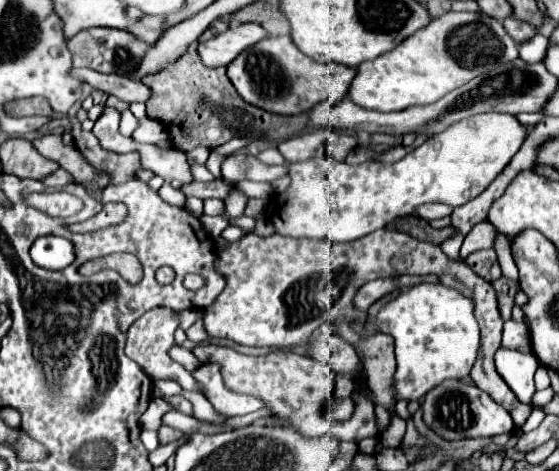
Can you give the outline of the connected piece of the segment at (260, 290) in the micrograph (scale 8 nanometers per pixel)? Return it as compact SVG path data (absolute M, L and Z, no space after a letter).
M379 229L371 235L365 235L363 239L349 243L333 243L327 239L295 239L277 233L269 237L247 233L243 239L233 241L223 249L215 245L215 271L225 277L227 287L221 291L215 303L205 309L205 331L209 337L227 337L241 345L253 347L303 345L311 337L311 331L317 331L325 321L335 317L335 321L339 321L339 333L355 347L363 363L363 375L367 377L363 378L363 382L367 385L367 395L375 405L381 403L389 411L395 407L391 393L393 373L396 371L394 339L384 333L373 335L367 340L355 335L349 329L349 321L363 315L359 311L351 311L351 303L359 287L367 281L379 277L435 273L441 277L443 285L455 287L475 301L475 317L481 327L481 351L475 367L471 369L473 383L509 411L515 427L521 427L531 415L531 407L515 399L515 393L493 367L493 353L501 345L503 331L503 319L493 285L475 275L475 271L465 261L449 259L435 243L423 243L409 233L393 229Z

